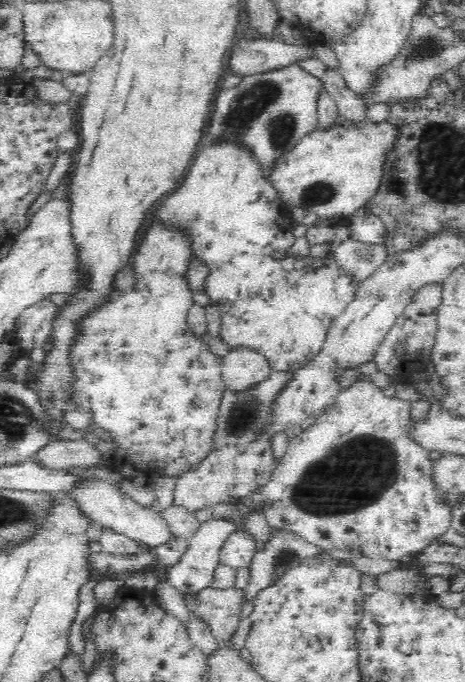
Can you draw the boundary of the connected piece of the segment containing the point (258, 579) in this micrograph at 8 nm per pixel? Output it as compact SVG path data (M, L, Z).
M274 531L273 540L254 556L250 564L250 578L244 588L246 604L241 619L251 616L253 598L259 590L274 584L281 573L297 567L306 559L314 558L319 552L316 545L306 543L300 537L292 535L292 532Z

